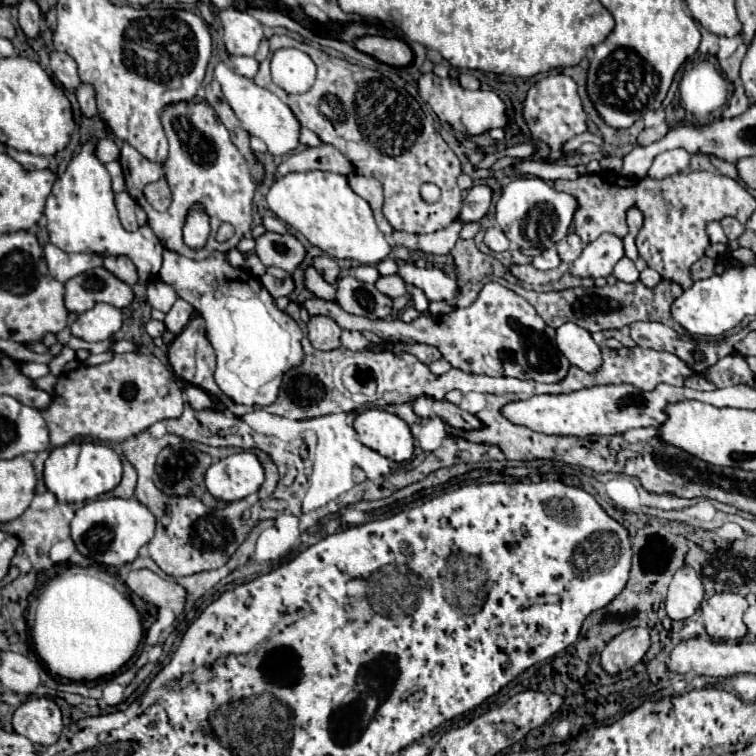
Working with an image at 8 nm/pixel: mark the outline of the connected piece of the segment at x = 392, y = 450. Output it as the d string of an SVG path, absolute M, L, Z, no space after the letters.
M366 409L354 419L354 429L362 445L392 461L408 461L412 457L414 437L398 415L382 409Z

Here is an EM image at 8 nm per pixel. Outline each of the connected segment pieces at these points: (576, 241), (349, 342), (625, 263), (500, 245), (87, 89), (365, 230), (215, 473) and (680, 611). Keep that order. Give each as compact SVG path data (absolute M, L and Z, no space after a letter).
M570 233L562 241L558 241L556 247L558 247L558 255L561 261L564 263L572 263L582 253L584 243L580 241L580 237L576 233Z
M342 331L342 345L350 351L366 351L370 347L370 341L360 331Z
M622 257L616 267L614 267L614 275L618 281L624 281L624 283L634 283L638 281L638 269L634 267L634 263L628 259L628 257Z
M492 227L492 229L488 229L484 241L486 241L486 245L488 245L492 251L496 251L496 253L498 253L498 251L506 251L506 249L510 249L510 241L506 239L506 235L502 233L500 227Z
M80 85L78 93L78 103L80 103L80 109L82 109L82 115L84 117L94 117L96 115L96 101L94 101L94 89L90 85Z
M330 171L288 173L274 181L266 201L284 223L300 231L312 245L334 259L354 259L362 265L376 265L390 253L390 243L376 227L370 205L348 187L344 175Z
M242 451L214 463L204 477L204 485L220 501L232 503L256 493L264 483L264 469L258 457Z
M682 567L676 571L668 595L666 595L666 613L674 621L688 619L696 613L698 605L704 599L704 587L692 567Z

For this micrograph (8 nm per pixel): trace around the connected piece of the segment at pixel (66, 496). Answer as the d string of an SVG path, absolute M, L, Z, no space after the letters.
M68 443L54 447L44 463L44 483L60 503L84 503L112 491L122 479L118 453L100 443Z

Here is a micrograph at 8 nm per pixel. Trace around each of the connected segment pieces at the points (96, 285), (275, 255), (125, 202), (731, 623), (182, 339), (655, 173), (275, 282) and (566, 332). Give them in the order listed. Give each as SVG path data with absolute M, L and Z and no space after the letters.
M96 267L64 283L64 307L70 313L84 313L102 301L122 309L130 305L132 289L104 267Z
M264 233L256 239L256 255L266 267L280 267L286 273L294 273L294 269L304 261L306 249L304 245L290 233Z
M116 193L116 209L118 209L118 217L122 221L122 227L126 231L136 231L138 229L138 223L136 223L136 215L134 215L134 209L136 209L136 201L126 193Z
M718 593L710 597L700 607L706 633L714 639L742 639L748 631L742 621L746 607L746 599L736 593Z
M194 315L184 327L184 331L172 341L172 345L168 347L168 359L174 373L180 379L184 379L190 385L202 387L234 411L236 405L226 395L222 395L220 387L214 383L216 355L206 339L204 319L200 315Z
M686 149L664 151L654 159L654 163L648 171L648 177L664 179L664 177L670 177L674 173L680 173L680 171L688 169L688 165L690 165L690 153Z
M266 273L260 277L260 281L264 283L264 287L270 291L270 295L274 299L278 299L282 295L292 295L292 291L294 291L294 279L277 279Z
M564 323L556 329L556 345L574 367L586 373L594 373L602 367L600 347L592 335L576 323Z

